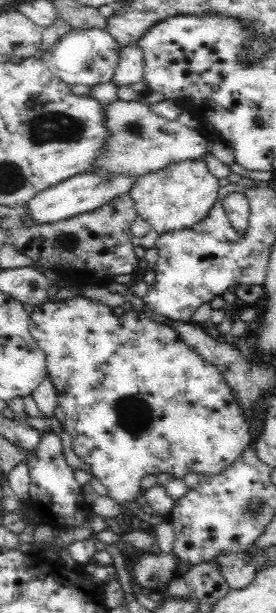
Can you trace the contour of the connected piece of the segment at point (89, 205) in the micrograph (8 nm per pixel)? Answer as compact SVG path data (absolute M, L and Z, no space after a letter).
M80 173L76 176L62 180L62 182L46 188L42 192L38 192L36 196L32 196L24 207L30 215L32 224L41 225L55 223L59 220L78 216L100 208L102 204L106 204L108 200L120 196L120 194L128 193L130 186L134 184L134 177L128 175L120 175L117 177L100 177L100 175L92 175L92 173Z

